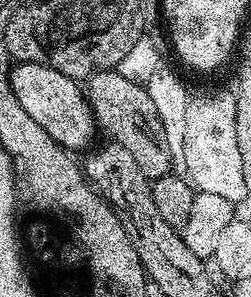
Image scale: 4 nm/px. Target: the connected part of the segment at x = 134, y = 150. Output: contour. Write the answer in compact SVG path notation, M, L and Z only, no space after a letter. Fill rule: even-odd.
M116 69L99 70L85 82L87 102L95 113L100 131L108 130L110 137L139 165L141 172L152 180L172 173L173 159L167 150L165 128L162 127L159 109L147 91L146 85L133 83L118 74Z

